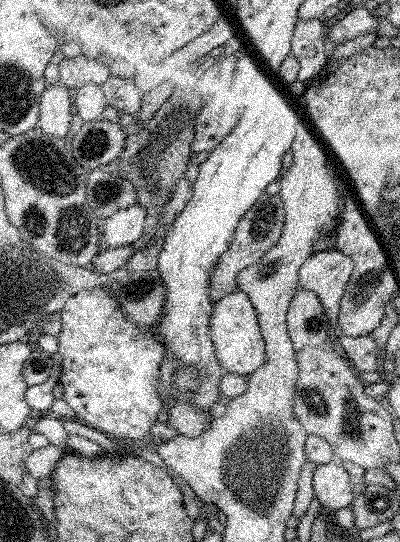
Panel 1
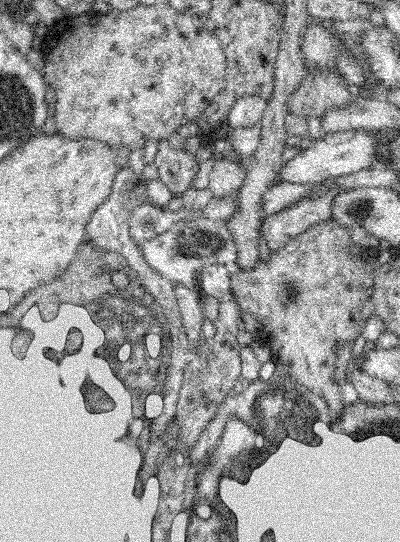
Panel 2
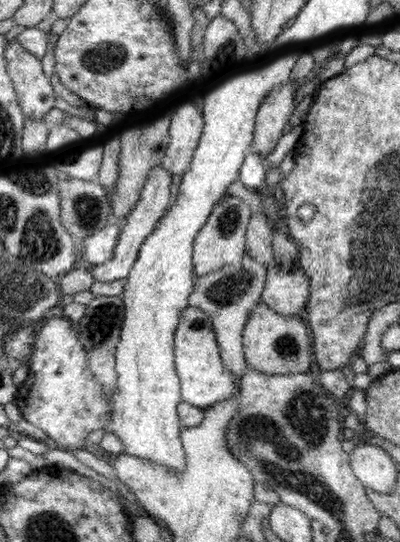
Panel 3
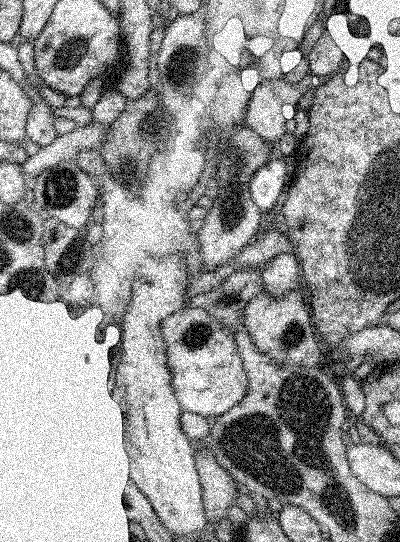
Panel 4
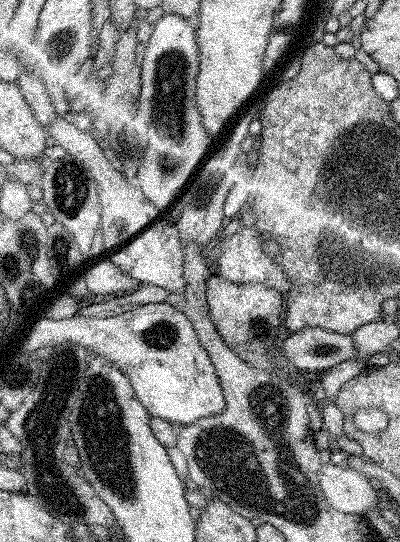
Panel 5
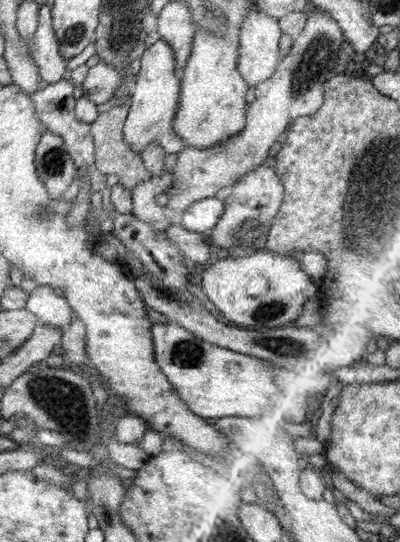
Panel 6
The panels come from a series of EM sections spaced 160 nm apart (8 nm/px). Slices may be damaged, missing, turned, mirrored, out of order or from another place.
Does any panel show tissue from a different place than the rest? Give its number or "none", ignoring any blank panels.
2

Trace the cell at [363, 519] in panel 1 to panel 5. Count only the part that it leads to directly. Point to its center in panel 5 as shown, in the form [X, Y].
[260, 461]

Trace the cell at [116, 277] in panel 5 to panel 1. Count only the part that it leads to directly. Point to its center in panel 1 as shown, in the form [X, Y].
[125, 228]

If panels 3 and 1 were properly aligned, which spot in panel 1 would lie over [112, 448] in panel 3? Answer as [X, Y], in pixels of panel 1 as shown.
[150, 431]

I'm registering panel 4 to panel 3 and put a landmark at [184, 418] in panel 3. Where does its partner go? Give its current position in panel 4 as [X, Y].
[195, 426]

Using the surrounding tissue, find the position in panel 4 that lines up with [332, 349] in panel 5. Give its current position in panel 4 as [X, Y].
[350, 345]

